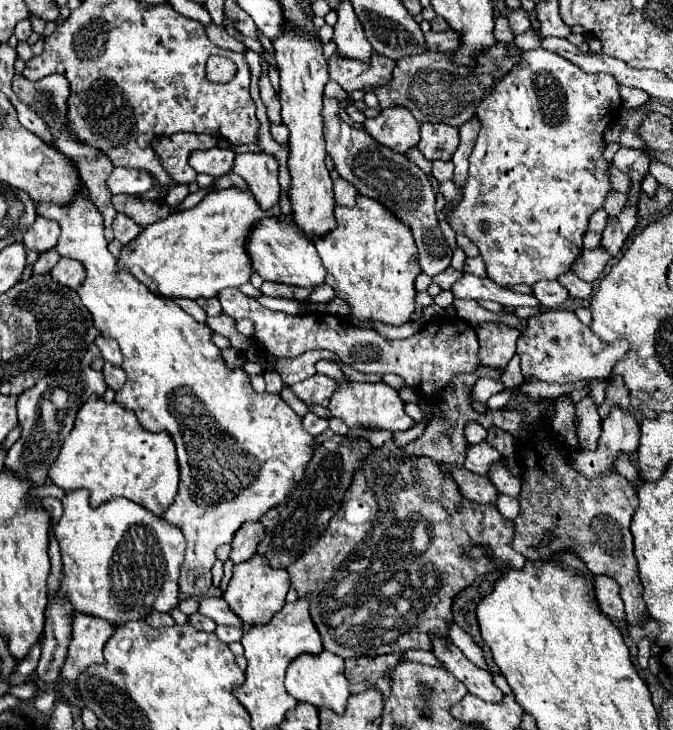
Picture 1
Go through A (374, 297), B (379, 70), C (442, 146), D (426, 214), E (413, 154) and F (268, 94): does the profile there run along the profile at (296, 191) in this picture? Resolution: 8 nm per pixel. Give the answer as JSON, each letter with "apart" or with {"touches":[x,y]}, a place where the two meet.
{"A":{"touches":[333,229]},"B":{"touches":[328,70]},"C":"apart","D":{"touches":[322,126]},"E":"apart","F":{"touches":[280,109]}}

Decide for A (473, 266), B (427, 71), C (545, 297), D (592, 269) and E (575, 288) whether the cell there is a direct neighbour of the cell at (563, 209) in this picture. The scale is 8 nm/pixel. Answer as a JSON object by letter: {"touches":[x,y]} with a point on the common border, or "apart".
{"A":{"touches":[484,265]},"B":{"touches":[510,70]},"C":{"touches":[544,279]},"D":{"touches":[575,259]},"E":{"touches":[563,272]}}

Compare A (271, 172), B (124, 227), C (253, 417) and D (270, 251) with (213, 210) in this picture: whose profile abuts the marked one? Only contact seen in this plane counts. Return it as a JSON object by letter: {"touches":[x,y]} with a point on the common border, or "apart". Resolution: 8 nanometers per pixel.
{"A":{"touches":[258,202]},"B":{"touches":[134,238]},"C":{"touches":[142,282]},"D":{"touches":[249,235]}}

